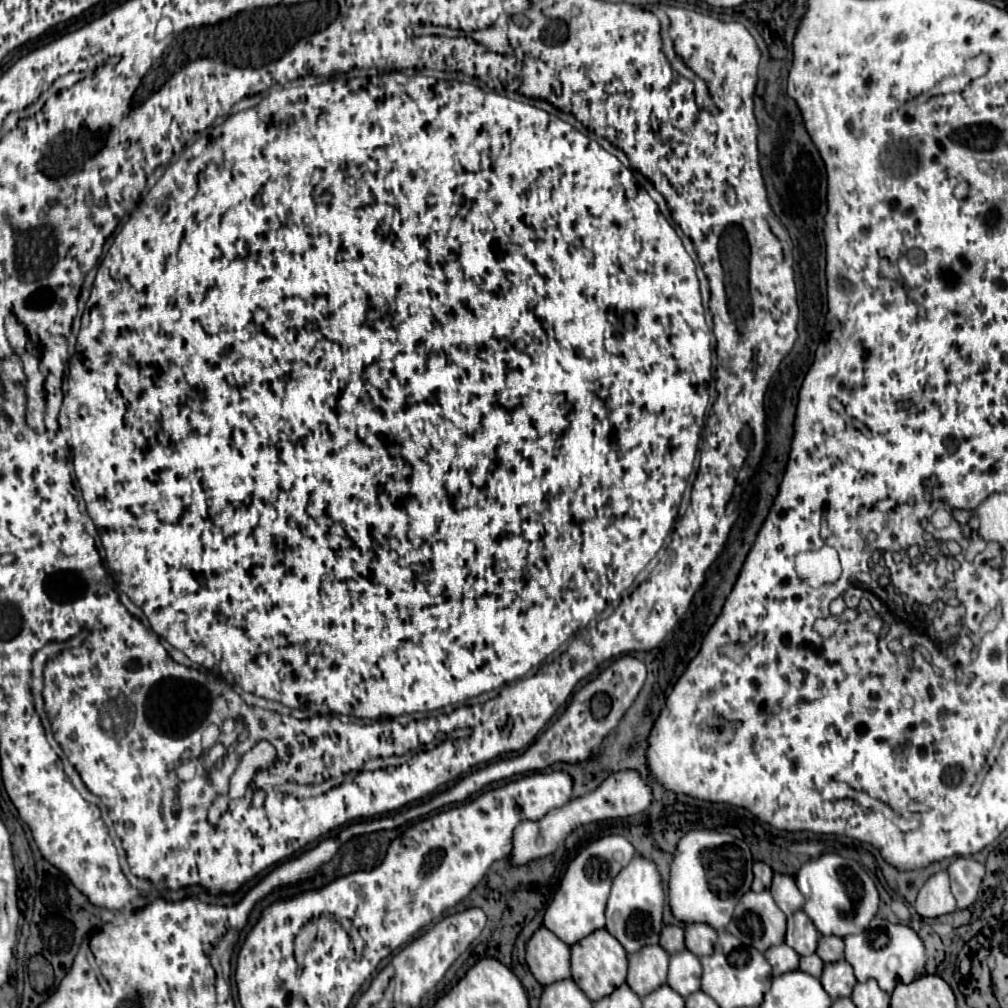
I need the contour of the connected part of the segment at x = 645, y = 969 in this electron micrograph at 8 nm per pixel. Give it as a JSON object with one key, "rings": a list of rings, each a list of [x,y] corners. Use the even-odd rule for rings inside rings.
{"rings":[[[641,947],[641,951],[629,953],[627,985],[639,997],[645,997],[649,991],[655,991],[667,981],[667,965],[669,953],[663,947]]]}

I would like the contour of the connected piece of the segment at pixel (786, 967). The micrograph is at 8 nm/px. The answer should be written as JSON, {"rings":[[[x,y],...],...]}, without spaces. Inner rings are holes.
{"rings":[[[785,943],[777,947],[769,947],[769,951],[765,951],[765,959],[773,967],[773,975],[795,971],[799,967],[799,955]]]}

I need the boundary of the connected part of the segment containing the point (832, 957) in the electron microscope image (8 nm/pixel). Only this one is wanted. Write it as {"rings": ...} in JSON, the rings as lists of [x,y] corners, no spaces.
{"rings":[[[821,937],[819,939],[819,947],[817,947],[817,955],[825,961],[825,963],[833,963],[843,959],[843,939],[841,937]]]}

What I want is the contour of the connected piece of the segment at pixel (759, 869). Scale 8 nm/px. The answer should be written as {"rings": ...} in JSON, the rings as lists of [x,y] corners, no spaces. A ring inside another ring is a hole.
{"rings":[[[755,863],[753,867],[753,873],[755,873],[755,879],[753,879],[753,885],[751,889],[753,891],[763,891],[763,889],[769,889],[771,887],[771,867],[765,865],[765,863]]]}

